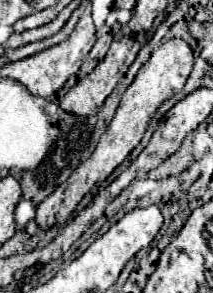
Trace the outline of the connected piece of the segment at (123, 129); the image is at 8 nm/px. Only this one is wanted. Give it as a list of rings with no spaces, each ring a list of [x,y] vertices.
[[[171,38],[165,44],[161,44],[151,58],[141,66],[139,74],[135,76],[133,84],[125,90],[121,104],[111,120],[111,124],[107,126],[105,134],[101,136],[95,152],[69,176],[69,180],[59,186],[49,198],[45,198],[39,206],[37,206],[37,224],[47,230],[49,226],[61,226],[67,222],[67,218],[71,216],[71,212],[77,208],[77,204],[83,200],[83,196],[99,182],[103,182],[129,154],[131,150],[141,142],[153,114],[157,112],[157,108],[169,100],[171,96],[175,96],[183,86],[185,80],[189,78],[193,68],[193,50],[187,42],[179,40],[179,38]]]

